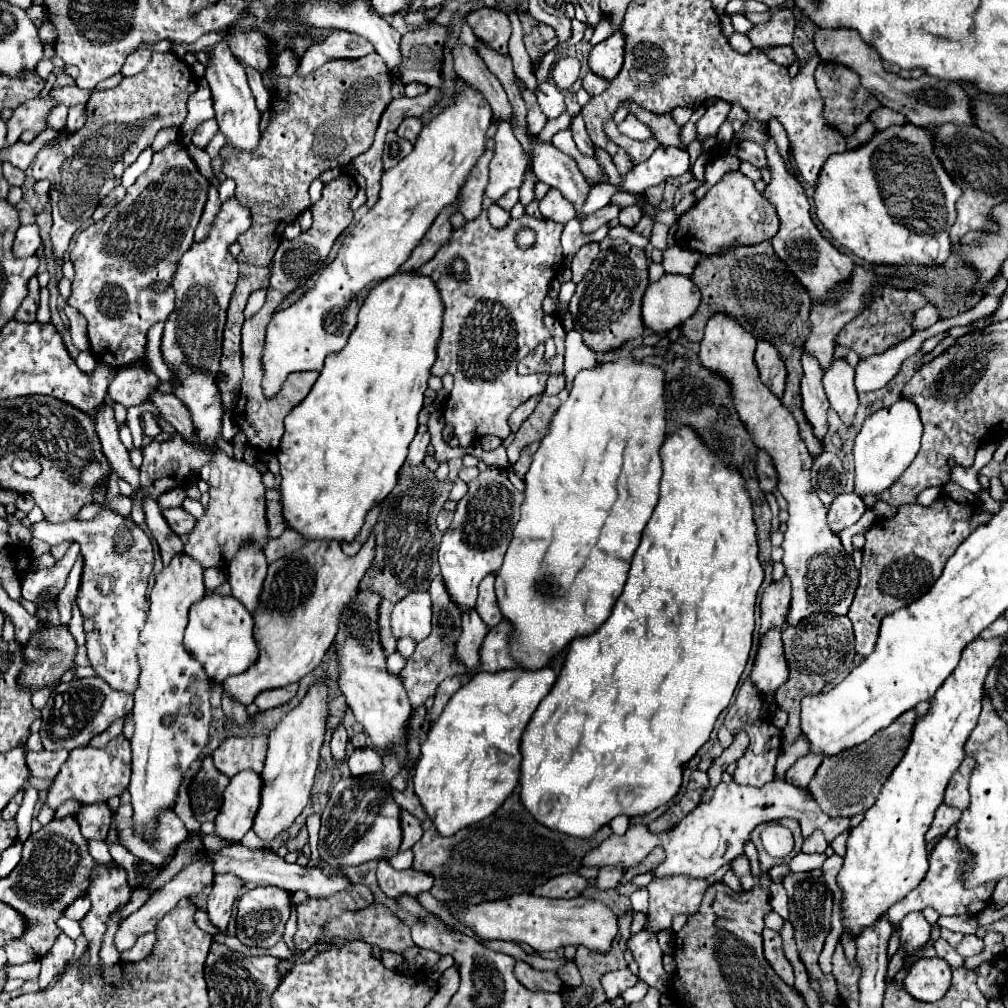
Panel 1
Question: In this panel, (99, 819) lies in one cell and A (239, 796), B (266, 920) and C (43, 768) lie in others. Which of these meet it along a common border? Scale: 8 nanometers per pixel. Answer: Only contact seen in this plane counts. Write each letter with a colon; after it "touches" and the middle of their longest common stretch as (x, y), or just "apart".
A: apart
B: apart
C: apart

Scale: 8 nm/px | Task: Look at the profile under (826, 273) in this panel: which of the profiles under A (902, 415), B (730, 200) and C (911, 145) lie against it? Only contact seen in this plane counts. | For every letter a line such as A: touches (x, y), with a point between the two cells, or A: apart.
A: apart
B: touches (776, 213)
C: touches (839, 247)

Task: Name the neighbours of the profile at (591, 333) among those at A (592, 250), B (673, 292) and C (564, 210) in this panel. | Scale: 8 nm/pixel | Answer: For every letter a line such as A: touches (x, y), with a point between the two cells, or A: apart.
A: touches (589, 267)
B: touches (641, 305)
C: apart

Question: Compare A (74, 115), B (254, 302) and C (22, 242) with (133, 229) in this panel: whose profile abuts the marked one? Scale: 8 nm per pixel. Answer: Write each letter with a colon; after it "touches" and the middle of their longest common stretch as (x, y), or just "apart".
A: apart
B: apart
C: apart

